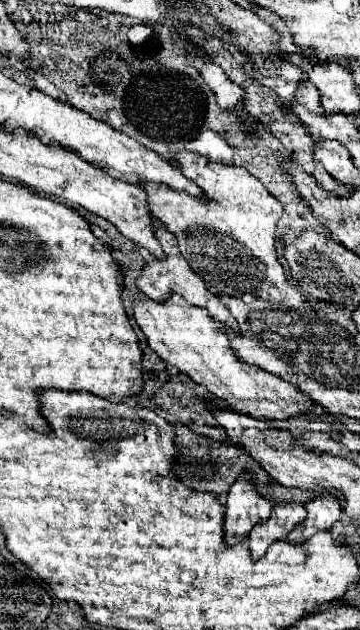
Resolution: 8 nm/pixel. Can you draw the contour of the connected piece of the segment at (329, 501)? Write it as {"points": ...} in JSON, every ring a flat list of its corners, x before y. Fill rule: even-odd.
{"points":[[319,495,307,501,307,519,293,529,287,539,291,543,301,543,307,541,311,535,323,529,331,529,333,523,341,517,341,505,339,499,333,495]]}

